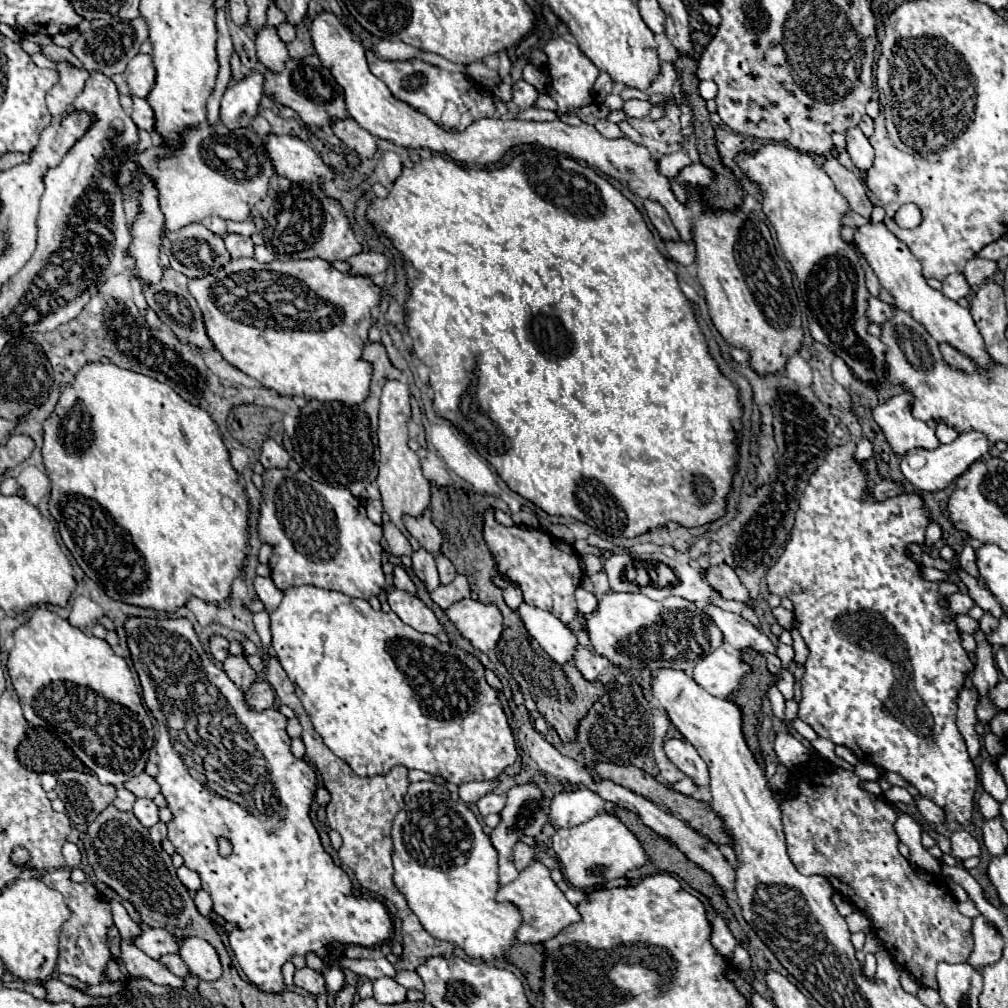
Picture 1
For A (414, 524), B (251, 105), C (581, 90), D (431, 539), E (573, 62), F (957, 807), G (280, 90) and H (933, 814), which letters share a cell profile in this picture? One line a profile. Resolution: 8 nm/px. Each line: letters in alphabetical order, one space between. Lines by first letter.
A D
B
C E
F
G
H

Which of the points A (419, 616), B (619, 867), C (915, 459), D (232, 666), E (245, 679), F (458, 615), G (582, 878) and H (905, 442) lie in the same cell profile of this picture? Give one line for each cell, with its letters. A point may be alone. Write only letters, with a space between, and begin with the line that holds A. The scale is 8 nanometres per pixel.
A
B G
C
D E
F
H

